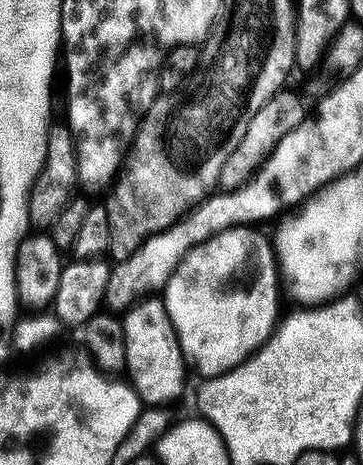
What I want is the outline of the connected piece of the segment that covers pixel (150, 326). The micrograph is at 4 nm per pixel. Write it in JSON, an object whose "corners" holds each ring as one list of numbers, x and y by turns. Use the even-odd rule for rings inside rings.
{"corners":[[148,296,136,302,130,310,122,315,121,321,123,323,123,331,125,332,125,344,127,345,127,368,125,374,129,379,130,385,133,387,135,393,139,395,140,403,146,404,147,406,166,407,168,405,166,402,171,402,174,398,179,398,183,394,183,354,185,354,185,350,184,347,179,345,179,337,169,320,169,312,163,307,162,297]]}

